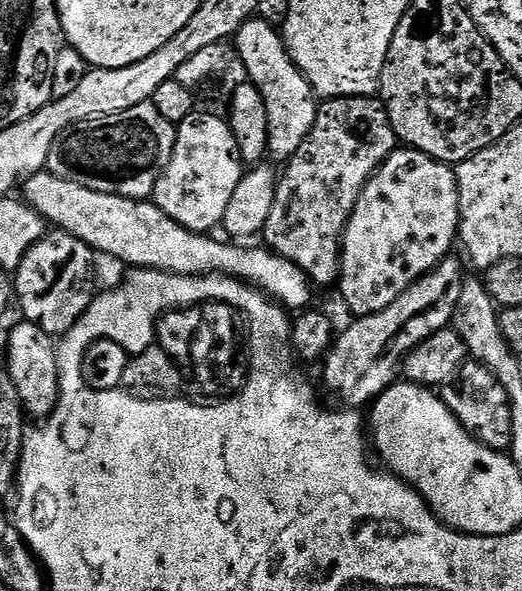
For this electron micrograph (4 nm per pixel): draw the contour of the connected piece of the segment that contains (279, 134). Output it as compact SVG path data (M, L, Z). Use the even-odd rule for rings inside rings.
M254 17L245 22L234 36L233 45L240 64L243 63L248 73L248 80L260 89L264 98L268 115L268 154L282 163L288 162L317 120L319 101L316 91L294 65L282 34L266 20Z

